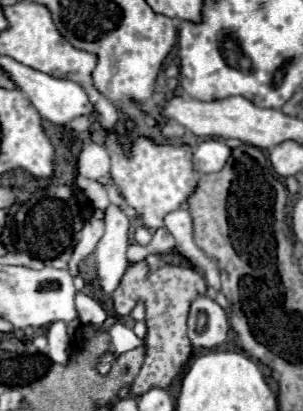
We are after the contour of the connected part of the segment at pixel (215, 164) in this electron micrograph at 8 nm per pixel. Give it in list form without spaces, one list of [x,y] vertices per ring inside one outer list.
[[[205,140],[195,148],[193,166],[197,168],[199,174],[219,172],[229,156],[231,156],[231,148],[223,140]]]

